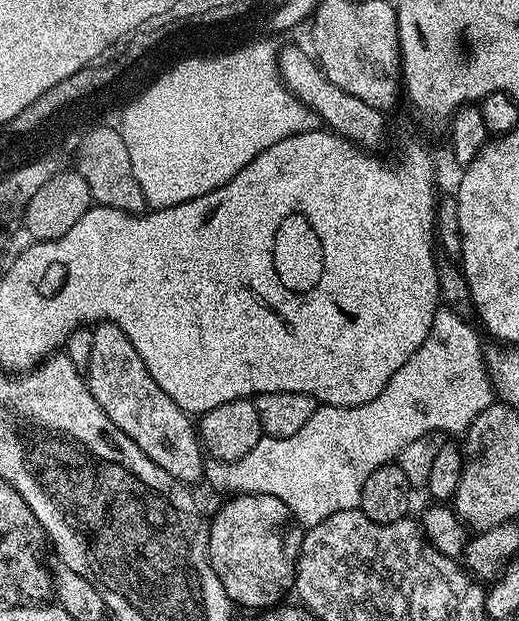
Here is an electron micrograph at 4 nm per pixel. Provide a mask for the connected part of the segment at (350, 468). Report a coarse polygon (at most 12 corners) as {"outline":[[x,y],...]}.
{"outline":[[439,308],[375,400],[318,405],[204,485],[266,494],[308,528],[495,391],[482,335]]}

